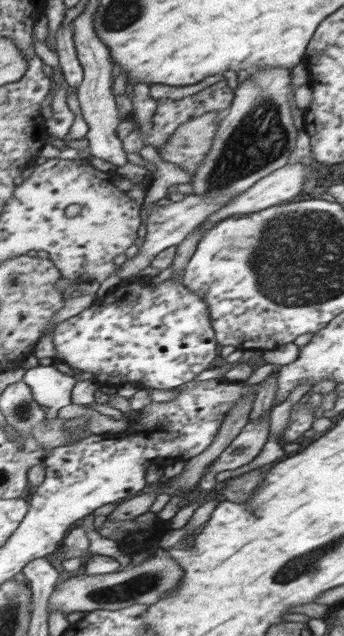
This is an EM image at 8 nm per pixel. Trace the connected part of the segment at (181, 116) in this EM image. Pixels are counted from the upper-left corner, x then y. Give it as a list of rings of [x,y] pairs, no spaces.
[[[217,81],[215,85],[209,85],[209,88],[199,91],[196,95],[187,96],[181,100],[163,98],[157,101],[157,110],[155,110],[155,114],[151,116],[151,123],[153,123],[153,127],[151,127],[151,133],[149,133],[149,135],[141,134],[141,126],[138,126],[135,114],[130,115],[128,119],[136,121],[136,129],[131,131],[131,133],[122,136],[124,150],[126,153],[139,154],[141,149],[143,149],[143,147],[147,147],[147,145],[153,145],[153,147],[157,150],[163,149],[163,147],[165,147],[165,143],[173,137],[175,131],[178,131],[180,126],[183,126],[183,123],[187,123],[191,119],[201,117],[201,115],[205,115],[207,113],[223,111],[232,104],[233,98],[234,92],[231,90],[231,87],[229,87],[226,81]]]

